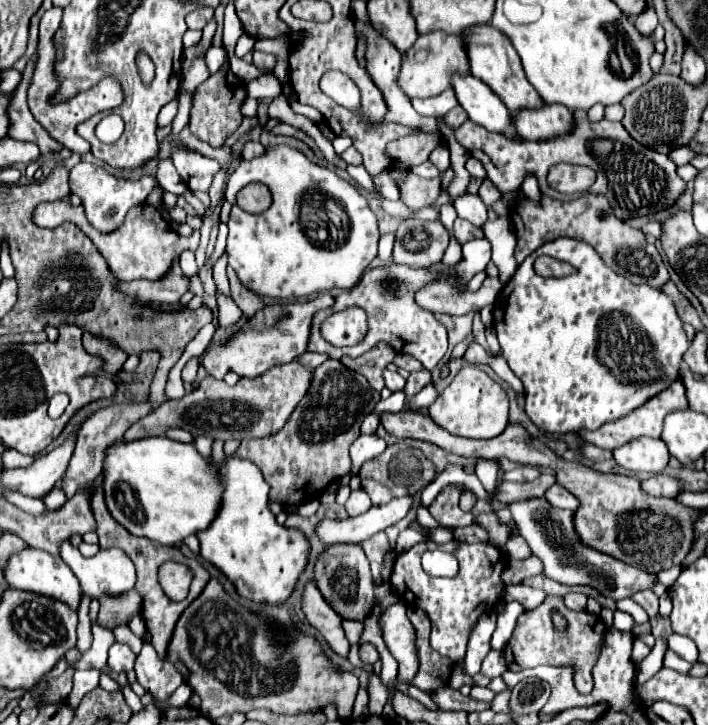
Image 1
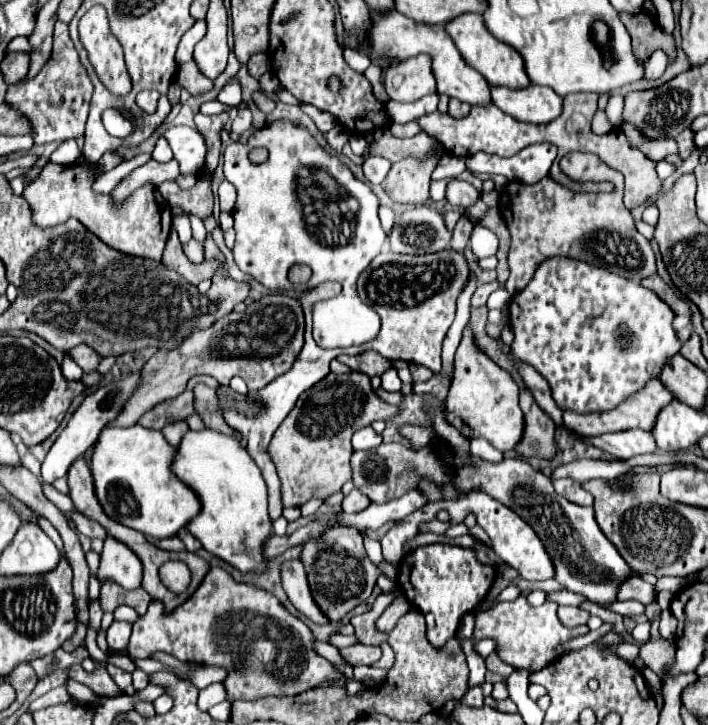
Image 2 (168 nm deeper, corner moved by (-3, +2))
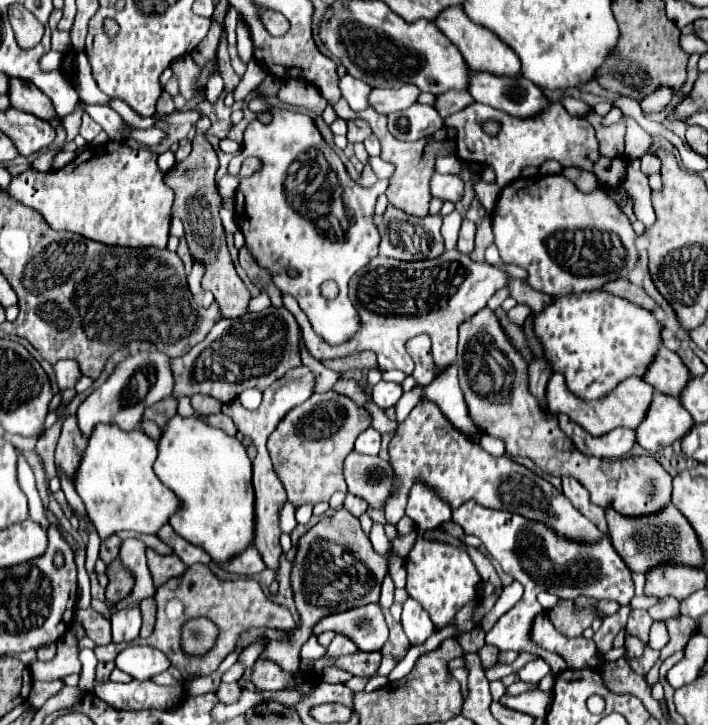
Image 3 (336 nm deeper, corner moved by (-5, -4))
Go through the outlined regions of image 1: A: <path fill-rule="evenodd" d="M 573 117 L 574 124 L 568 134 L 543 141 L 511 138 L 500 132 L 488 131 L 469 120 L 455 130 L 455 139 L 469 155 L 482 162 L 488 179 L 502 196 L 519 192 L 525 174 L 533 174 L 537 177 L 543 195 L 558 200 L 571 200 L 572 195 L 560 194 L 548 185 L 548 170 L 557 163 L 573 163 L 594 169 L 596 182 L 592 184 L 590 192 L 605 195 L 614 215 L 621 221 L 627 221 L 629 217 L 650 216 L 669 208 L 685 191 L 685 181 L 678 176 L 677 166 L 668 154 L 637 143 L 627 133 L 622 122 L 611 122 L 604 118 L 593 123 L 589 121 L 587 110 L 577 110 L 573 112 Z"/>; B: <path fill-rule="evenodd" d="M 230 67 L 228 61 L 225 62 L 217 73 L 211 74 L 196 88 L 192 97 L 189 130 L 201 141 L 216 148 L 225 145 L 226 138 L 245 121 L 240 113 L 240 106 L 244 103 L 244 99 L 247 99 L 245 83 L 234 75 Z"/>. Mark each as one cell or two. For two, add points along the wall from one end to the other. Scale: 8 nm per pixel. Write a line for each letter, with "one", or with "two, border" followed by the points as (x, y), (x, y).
A: one
B: one

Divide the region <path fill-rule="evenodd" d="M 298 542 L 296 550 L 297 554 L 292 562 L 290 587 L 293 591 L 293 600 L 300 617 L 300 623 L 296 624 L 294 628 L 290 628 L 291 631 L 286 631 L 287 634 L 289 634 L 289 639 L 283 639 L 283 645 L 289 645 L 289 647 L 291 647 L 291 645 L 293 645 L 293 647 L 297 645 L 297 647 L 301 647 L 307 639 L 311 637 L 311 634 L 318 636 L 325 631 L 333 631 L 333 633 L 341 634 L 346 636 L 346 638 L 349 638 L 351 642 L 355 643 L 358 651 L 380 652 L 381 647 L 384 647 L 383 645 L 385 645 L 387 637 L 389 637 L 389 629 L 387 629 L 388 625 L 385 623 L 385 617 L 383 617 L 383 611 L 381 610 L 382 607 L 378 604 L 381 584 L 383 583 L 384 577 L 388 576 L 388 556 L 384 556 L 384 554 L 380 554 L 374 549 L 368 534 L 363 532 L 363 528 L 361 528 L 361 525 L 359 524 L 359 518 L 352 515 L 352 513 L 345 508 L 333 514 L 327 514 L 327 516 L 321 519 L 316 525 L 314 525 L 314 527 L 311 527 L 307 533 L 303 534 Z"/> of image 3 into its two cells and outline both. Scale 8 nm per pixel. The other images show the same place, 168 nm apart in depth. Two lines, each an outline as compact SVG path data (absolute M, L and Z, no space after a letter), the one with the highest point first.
M343 508L333 514L327 514L307 533L303 534L297 543L295 559L292 562L290 574L290 587L293 591L293 600L300 617L300 623L296 624L289 634L289 639L283 639L283 645L297 645L301 647L311 637L314 624L317 620L348 609L354 609L362 605L378 603L381 584L384 577L388 576L388 556L380 554L374 549L368 534L363 532L359 524L359 518Z
M378 603L332 613L314 624L312 635L325 631L341 634L355 643L361 652L380 652L389 637L389 629Z

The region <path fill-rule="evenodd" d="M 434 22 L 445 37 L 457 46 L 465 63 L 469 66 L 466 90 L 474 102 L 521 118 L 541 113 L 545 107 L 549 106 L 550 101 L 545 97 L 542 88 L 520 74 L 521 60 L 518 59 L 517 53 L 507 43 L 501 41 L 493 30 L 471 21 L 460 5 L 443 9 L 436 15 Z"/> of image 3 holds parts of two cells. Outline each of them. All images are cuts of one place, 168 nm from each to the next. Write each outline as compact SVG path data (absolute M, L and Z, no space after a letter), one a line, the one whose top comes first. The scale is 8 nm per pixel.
M460 5L443 9L436 15L434 22L435 26L445 34L445 37L457 46L469 68L473 68L475 71L487 71L499 76L517 76L520 74L521 60L518 59L517 53L507 43L501 41L493 33L493 30L471 21Z
M468 69L466 90L474 102L488 105L500 111L506 111L508 115L521 118L530 117L536 113L541 113L548 107L550 101L545 97L542 88L533 84L529 79L525 79L523 74L517 76L499 76L487 71L475 71Z

